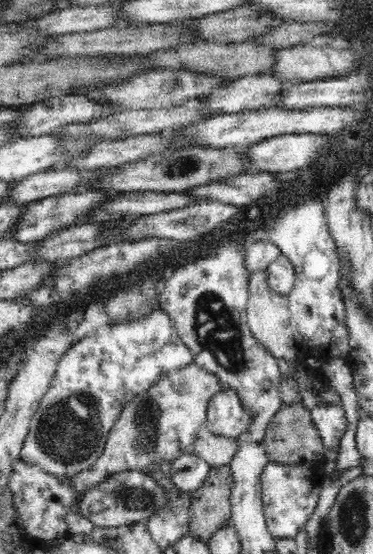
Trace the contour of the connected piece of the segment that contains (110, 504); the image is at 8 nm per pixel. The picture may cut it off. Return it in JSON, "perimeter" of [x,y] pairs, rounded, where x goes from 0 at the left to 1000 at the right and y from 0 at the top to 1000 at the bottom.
{"perimeter":[[[370,848],[298,854],[252,879],[236,881],[214,899],[206,924],[263,951],[316,951],[367,940],[391,940],[424,917],[456,904],[448,890],[399,861]]]}

